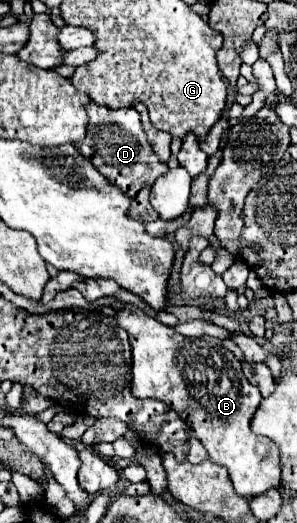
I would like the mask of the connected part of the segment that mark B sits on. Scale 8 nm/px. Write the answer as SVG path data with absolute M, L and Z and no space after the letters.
M121 304L117 306L117 324L127 330L131 352L133 352L133 382L131 392L137 398L155 398L169 404L183 420L189 420L195 438L205 446L209 452L211 462L221 464L229 470L229 478L233 482L235 492L245 498L259 496L269 488L279 488L279 448L267 436L253 434L249 420L255 414L255 408L261 402L261 392L245 378L241 370L241 362L223 346L219 338L201 336L201 338L187 338L173 328L161 324L153 316L149 316L143 308L135 304Z

